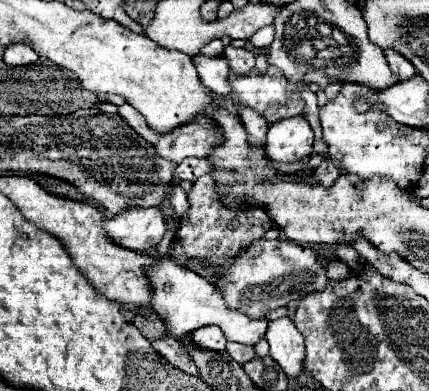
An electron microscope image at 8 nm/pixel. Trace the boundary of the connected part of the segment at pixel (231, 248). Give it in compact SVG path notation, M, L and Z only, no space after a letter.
M211 176L197 178L191 192L187 194L187 200L189 200L189 212L181 218L181 228L173 240L173 250L171 250L171 256L181 264L185 264L187 258L195 258L205 264L223 268L225 264L231 264L253 242L261 240L265 232L273 226L271 218L261 208L247 208L237 212L225 208L217 198Z

